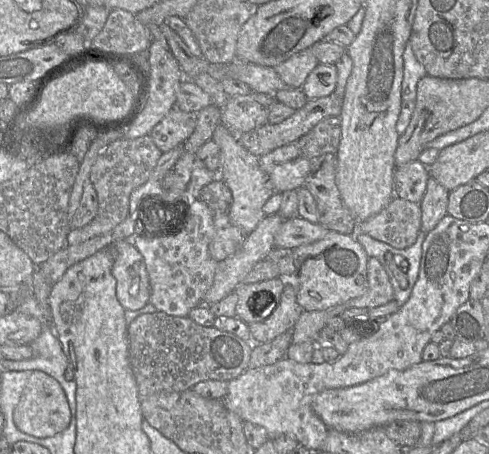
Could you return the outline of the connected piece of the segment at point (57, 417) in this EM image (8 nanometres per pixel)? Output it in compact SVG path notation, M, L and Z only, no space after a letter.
M32 371L14 409L13 420L20 431L37 438L53 437L67 429L71 421L71 412L61 384L45 372Z

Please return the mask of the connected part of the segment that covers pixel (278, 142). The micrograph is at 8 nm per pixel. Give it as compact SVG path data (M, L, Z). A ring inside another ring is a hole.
M329 96L308 100L293 115L280 123L266 123L251 131L237 134L239 143L257 157L286 144L295 143L321 120L340 116L344 97Z

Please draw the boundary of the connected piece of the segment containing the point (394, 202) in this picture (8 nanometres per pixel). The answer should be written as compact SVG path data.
M393 197L378 214L356 223L356 234L366 234L397 249L411 247L421 230L420 203Z

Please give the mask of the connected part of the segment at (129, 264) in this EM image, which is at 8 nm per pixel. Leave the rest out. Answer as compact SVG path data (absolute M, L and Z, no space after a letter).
M125 239L110 246L113 252L112 275L116 279L116 296L125 310L139 310L149 303L150 283L142 254Z

